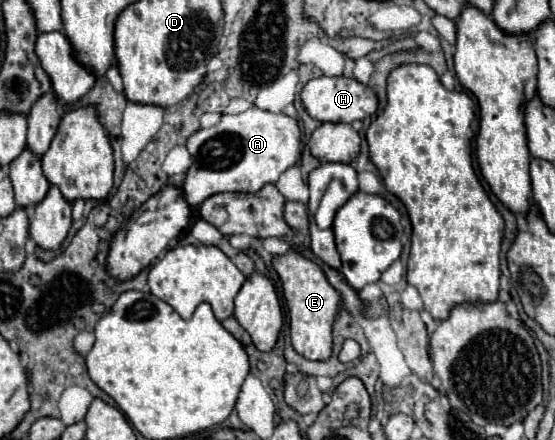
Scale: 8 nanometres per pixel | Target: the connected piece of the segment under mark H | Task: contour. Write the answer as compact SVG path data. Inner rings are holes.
M320 76L314 78L310 82L304 84L302 92L302 104L306 108L306 112L320 120L320 122L354 122L354 120L364 120L370 118L376 110L378 110L378 98L374 94L372 88L368 88L366 84L354 80L354 78L346 78L346 76Z

